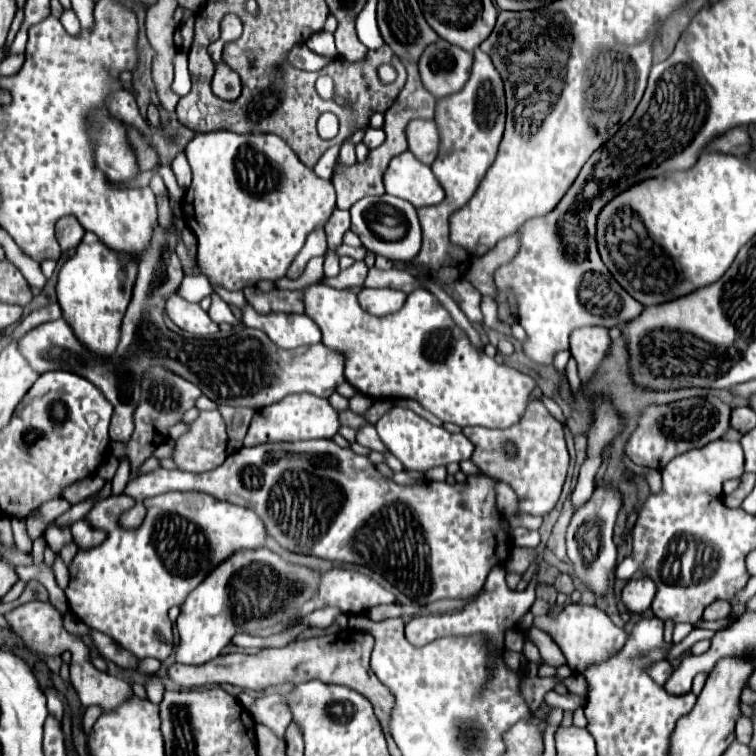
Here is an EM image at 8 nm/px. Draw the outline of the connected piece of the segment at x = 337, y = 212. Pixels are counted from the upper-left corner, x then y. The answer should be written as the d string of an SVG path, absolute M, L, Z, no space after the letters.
M334 209L329 221L325 225L327 245L329 249L337 249L341 245L343 233L351 227L349 210Z

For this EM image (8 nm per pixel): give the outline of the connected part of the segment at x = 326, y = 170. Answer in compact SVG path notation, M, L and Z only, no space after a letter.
M342 144L333 147L333 149L327 149L321 159L317 161L317 165L313 167L315 175L319 175L321 179L331 179L331 173L333 173L333 165L335 165L335 159L339 155L339 149L341 149Z

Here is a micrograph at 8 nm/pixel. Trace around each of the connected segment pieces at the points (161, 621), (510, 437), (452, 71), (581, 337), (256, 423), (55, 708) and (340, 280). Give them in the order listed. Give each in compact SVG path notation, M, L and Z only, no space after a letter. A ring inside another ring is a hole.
M169 491L149 497L143 501L147 517L141 523L141 527L121 529L117 525L117 517L133 505L133 497L109 495L91 507L91 511L85 515L85 521L93 529L105 531L107 537L103 543L91 549L79 549L75 553L69 565L69 585L65 589L65 595L69 601L69 609L91 629L109 635L113 641L117 641L121 647L125 647L139 659L155 657L159 661L165 661L169 659L175 647L173 625L167 617L167 611L173 605L181 605L187 599L187 595L197 587L197 583L205 579L231 553L235 553L237 549L259 549L267 533L263 529L263 521L259 521L259 517L255 517L255 513L251 513L249 509L213 499L211 495L199 491ZM157 631L163 633L165 641L159 641L155 637Z
M529 399L525 415L507 429L487 429L487 427L465 427L463 435L475 445L471 461L483 471L499 481L509 483L519 497L519 511L529 515L547 515L559 495L567 477L570 456L565 447L563 423L557 421L541 401ZM513 441L519 449L515 459L509 459L503 451L503 443Z
M443 39L431 43L419 59L423 85L439 99L457 93L469 79L473 55Z
M581 327L569 337L571 355L577 359L579 377L591 377L609 349L609 333L605 327Z
M309 393L289 395L283 401L255 411L244 446L251 447L273 441L303 441L303 439L333 439L339 431L339 413L329 405L328 399Z
M51 689L51 691L47 693L47 709L49 709L51 715L55 715L55 717L59 719L59 725L61 725L61 721L63 721L63 705L61 705L55 689Z
M355 261L349 269L341 271L337 277L333 279L325 279L327 285L335 287L335 289L351 289L351 287L363 287L365 277L367 277L367 265L365 261Z

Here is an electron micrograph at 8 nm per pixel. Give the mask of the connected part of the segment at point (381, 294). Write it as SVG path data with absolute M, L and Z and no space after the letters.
M363 287L359 297L361 297L363 311L367 311L369 315L375 315L375 317L391 315L391 313L399 311L405 303L405 293L399 289L391 289L391 287L383 287L383 289Z

